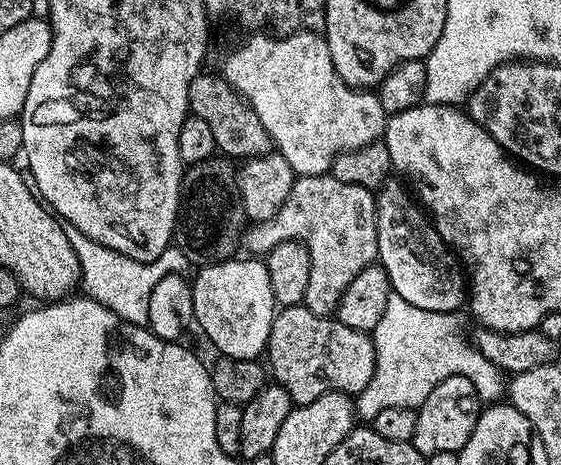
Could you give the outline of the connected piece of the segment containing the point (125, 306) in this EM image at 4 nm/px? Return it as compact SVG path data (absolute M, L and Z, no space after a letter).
M103 245L94 246L92 249L97 257L84 256L81 261L81 277L85 285L87 281L86 296L109 307L109 311L113 311L122 321L134 325L147 325L149 295L153 295L153 287L161 283L166 273L182 274L183 268L188 268L189 265L187 256L177 247L169 247L159 257L146 261L117 255Z

